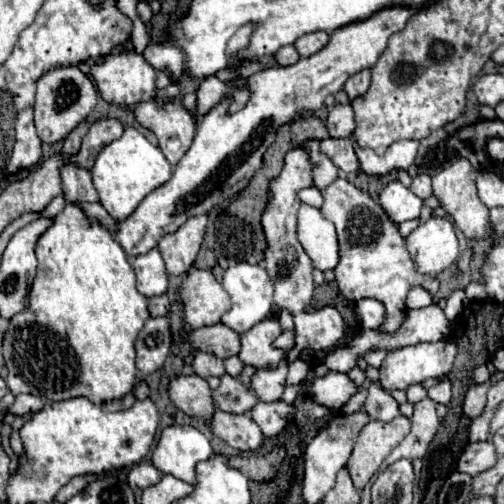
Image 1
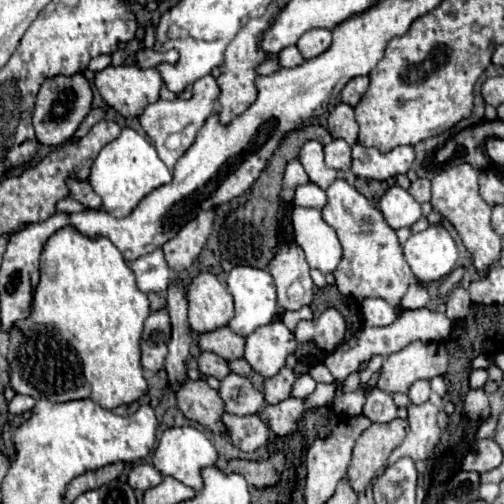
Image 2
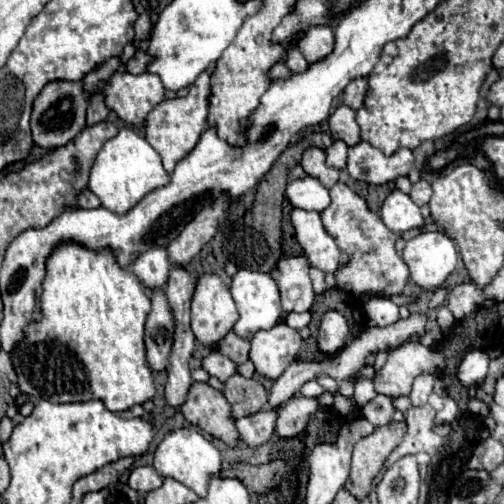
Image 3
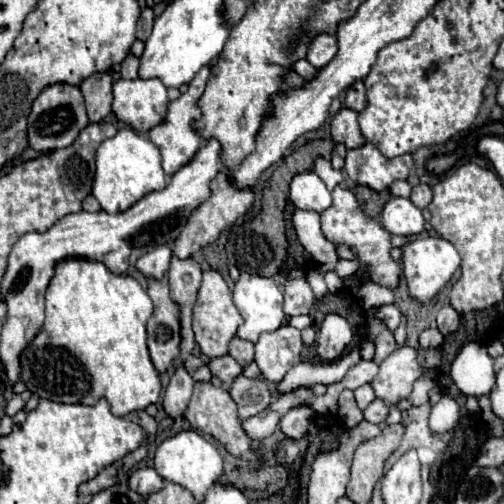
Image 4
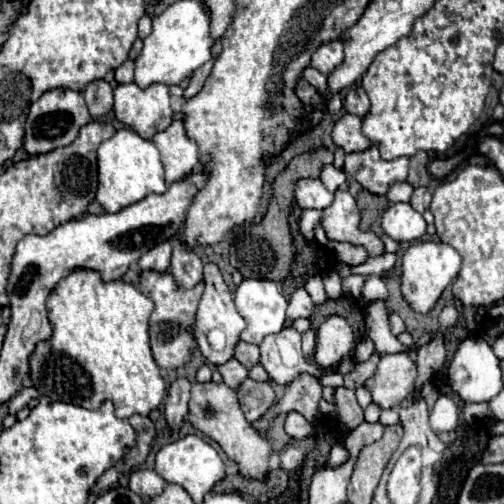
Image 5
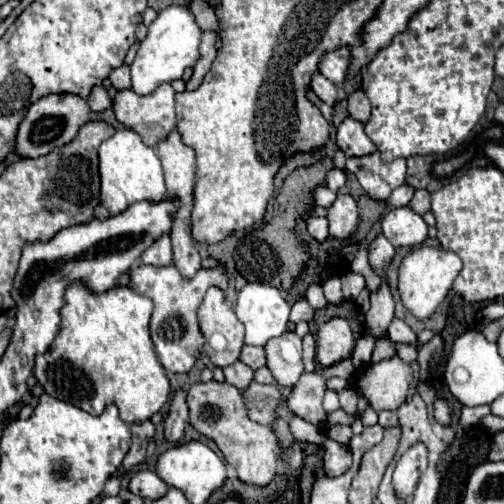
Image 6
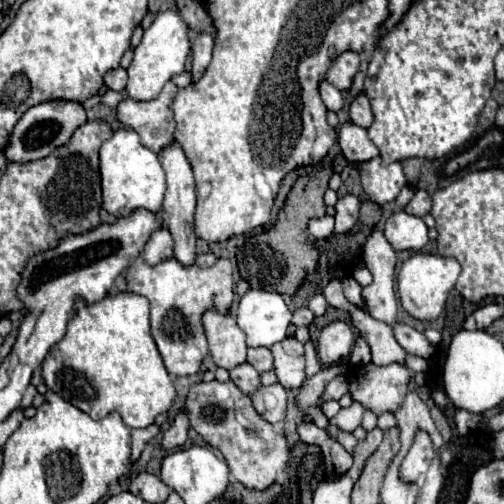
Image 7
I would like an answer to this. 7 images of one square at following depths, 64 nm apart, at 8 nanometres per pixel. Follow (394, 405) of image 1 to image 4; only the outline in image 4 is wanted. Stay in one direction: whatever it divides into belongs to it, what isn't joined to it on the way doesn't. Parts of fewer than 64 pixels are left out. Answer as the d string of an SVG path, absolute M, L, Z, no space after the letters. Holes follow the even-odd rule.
M374 400L366 410L364 410L364 418L372 424L384 424L384 418L388 414L388 406L382 400Z

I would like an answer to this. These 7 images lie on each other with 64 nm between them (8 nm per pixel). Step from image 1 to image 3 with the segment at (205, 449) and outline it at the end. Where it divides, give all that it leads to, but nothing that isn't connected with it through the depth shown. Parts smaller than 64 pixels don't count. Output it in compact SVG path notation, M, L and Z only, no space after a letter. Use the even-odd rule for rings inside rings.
M180 428L176 432L170 432L158 444L154 454L154 468L156 472L160 472L160 476L174 478L176 482L194 490L198 496L204 496L204 492L208 492L208 476L218 476L220 464L222 464L220 452L196 428Z

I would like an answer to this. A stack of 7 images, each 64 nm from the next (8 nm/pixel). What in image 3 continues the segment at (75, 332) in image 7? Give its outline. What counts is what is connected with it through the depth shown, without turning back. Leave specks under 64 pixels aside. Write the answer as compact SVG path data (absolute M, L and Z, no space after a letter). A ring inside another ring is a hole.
M62 244L58 246L50 258L48 258L48 264L46 264L48 272L46 272L46 278L44 278L44 292L42 292L42 320L36 322L36 324L28 324L26 326L26 336L24 340L16 346L16 350L12 352L12 366L18 374L18 386L24 394L30 394L34 400L44 398L44 400L50 400L50 402L88 402L88 400L102 400L106 404L106 408L110 412L124 412L136 404L144 404L146 400L154 400L156 396L156 384L154 384L154 378L152 378L152 368L148 366L148 360L146 360L146 348L144 348L144 322L146 322L146 316L150 312L150 298L146 296L144 292L144 286L140 284L140 280L136 278L136 274L120 268L116 264L116 258L110 250L100 250L100 252L94 252L94 250L86 250L84 246L80 244Z

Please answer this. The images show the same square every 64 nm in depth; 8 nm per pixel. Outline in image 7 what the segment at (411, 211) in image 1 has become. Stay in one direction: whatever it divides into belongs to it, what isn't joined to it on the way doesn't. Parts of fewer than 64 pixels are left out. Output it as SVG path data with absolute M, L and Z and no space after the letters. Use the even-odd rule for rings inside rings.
M396 212L386 220L384 228L386 240L390 246L398 250L422 250L428 244L428 228L422 222L422 218L406 214L406 212Z

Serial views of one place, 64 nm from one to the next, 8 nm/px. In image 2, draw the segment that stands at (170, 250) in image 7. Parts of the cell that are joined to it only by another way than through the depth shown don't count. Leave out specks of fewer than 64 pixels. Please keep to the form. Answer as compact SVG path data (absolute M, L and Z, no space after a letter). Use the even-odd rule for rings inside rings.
M160 248L134 260L130 268L136 274L136 282L142 292L166 292L166 286L170 282L170 268Z

